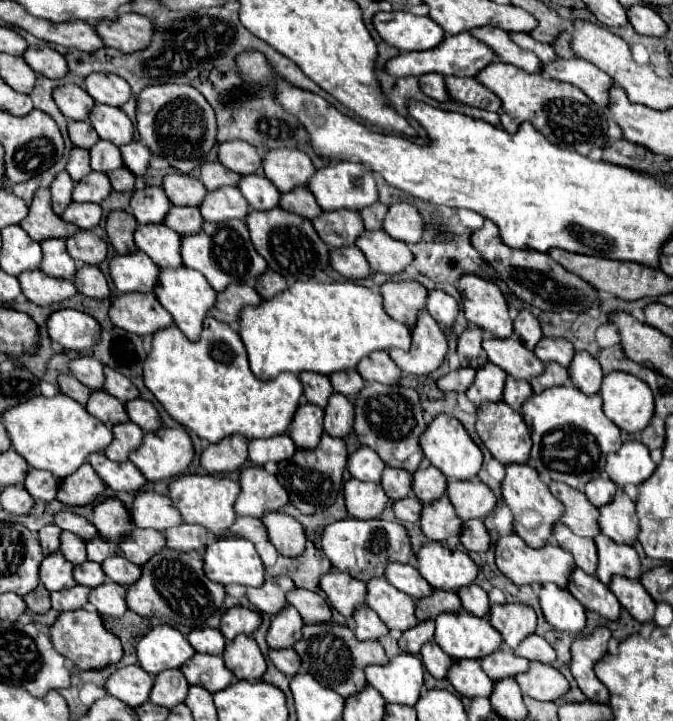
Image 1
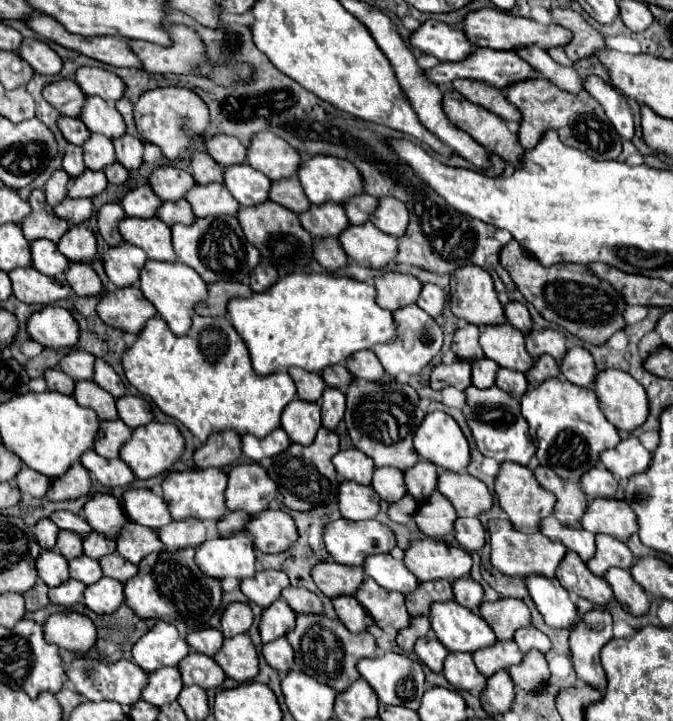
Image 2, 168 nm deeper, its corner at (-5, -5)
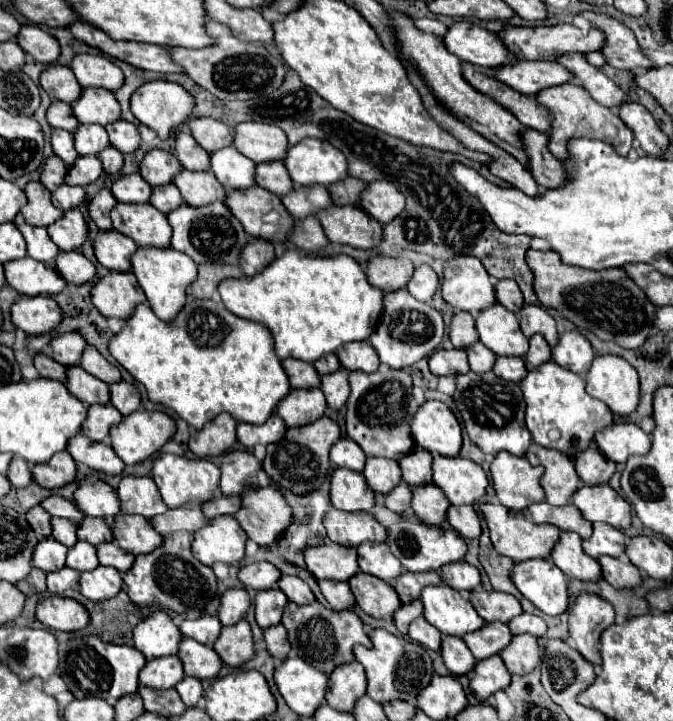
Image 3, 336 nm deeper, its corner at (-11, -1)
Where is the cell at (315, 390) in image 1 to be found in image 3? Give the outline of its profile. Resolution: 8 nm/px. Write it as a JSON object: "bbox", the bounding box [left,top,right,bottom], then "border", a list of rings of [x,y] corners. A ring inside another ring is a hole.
{"bbox":[281,360,321,388],"border":[[[283,360],[281,364],[289,376],[291,388],[319,388],[321,378],[313,364],[303,364],[301,360]]]}

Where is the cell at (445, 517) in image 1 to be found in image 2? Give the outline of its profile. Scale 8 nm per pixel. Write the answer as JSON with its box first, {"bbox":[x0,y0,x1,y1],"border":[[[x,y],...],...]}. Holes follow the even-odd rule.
{"bbox":[413,490,457,538],"border":[[[437,490],[433,492],[433,496],[429,496],[429,500],[423,500],[417,512],[413,514],[415,524],[429,538],[441,538],[445,534],[453,534],[455,518],[457,514],[453,512],[453,506]]]}

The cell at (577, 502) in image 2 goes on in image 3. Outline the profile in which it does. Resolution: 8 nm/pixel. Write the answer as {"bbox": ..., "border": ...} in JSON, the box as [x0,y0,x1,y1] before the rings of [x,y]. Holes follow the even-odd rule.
{"bbox":[527,444,581,506],"border":[[[531,444],[527,450],[527,458],[533,466],[541,464],[545,474],[541,484],[545,488],[545,498],[553,506],[571,504],[573,494],[581,488],[581,478],[575,472],[573,462],[561,452],[551,452],[551,448],[539,448],[539,444]]]}

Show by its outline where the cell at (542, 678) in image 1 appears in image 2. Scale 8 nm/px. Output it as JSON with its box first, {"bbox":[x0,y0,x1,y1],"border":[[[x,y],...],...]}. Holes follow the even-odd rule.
{"bbox":[509,650,549,692],"border":[[[529,650],[527,654],[523,654],[523,660],[521,664],[517,664],[517,668],[509,668],[509,676],[515,682],[515,686],[533,692],[539,690],[549,678],[549,666],[541,652]]]}

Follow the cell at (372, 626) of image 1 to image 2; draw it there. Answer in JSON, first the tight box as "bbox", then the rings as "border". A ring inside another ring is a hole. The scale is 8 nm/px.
{"bbox":[331,596,365,634],"border":[[[337,596],[331,600],[333,608],[337,612],[337,618],[347,626],[349,632],[357,634],[365,630],[365,610],[353,596]]]}

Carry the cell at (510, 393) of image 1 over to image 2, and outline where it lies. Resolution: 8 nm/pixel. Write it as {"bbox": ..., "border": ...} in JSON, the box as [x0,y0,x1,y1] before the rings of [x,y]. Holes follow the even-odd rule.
{"bbox":[495,368,527,398],"border":[[[505,368],[497,370],[495,384],[501,390],[509,392],[513,398],[521,398],[525,394],[525,390],[527,390],[527,378],[525,378],[525,374],[515,372],[515,370],[505,370]]]}

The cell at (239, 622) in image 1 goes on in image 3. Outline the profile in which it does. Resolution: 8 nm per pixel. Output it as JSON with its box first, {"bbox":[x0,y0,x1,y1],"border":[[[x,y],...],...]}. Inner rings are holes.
{"bbox":[219,590,251,626],"border":[[[227,590],[221,596],[221,606],[219,606],[219,620],[223,626],[233,626],[239,620],[243,620],[245,612],[251,606],[251,598],[245,590]]]}

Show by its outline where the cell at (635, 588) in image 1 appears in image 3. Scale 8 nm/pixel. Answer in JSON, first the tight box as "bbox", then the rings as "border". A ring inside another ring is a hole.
{"bbox":[597,556,643,590],"border":[[[601,556],[597,562],[601,564],[603,578],[617,590],[633,590],[643,582],[641,572],[633,564],[623,564],[621,560],[609,556]]]}

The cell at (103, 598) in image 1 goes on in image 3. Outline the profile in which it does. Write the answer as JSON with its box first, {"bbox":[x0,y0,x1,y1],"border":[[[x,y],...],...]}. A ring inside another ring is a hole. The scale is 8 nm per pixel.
{"bbox":[81,566,123,602],"border":[[[99,566],[91,572],[81,572],[83,580],[81,584],[81,594],[93,602],[109,600],[117,596],[123,588],[123,578],[121,572],[109,566]]]}

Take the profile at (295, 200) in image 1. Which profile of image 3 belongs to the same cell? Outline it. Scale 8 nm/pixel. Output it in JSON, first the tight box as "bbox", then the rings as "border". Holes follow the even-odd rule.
{"bbox":[257,162,293,196],"border":[[[283,162],[259,164],[257,166],[257,184],[277,196],[285,196],[293,190],[293,180],[287,174],[287,168]]]}

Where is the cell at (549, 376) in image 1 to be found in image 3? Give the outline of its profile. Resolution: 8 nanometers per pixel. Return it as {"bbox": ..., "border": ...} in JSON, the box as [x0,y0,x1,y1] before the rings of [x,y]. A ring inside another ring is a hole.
{"bbox":[529,336,551,370],"border":[[[533,336],[529,340],[529,370],[539,368],[541,364],[547,364],[551,360],[551,346],[547,344],[547,340],[543,336]]]}

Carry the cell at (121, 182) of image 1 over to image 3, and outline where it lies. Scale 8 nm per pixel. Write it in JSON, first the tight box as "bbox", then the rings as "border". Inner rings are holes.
{"bbox":[99,148,123,174],"border":[[[107,148],[107,150],[103,150],[103,154],[99,154],[99,158],[101,158],[103,170],[105,170],[107,174],[117,174],[117,172],[121,172],[121,168],[123,168],[123,154],[121,154],[119,150]]]}

